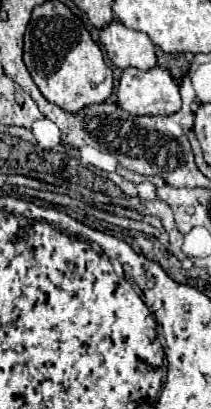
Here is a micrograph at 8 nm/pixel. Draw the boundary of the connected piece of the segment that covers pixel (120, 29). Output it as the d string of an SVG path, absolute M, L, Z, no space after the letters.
M112 20L108 26L100 28L100 42L106 48L108 58L118 68L134 66L140 70L150 70L156 66L152 40L144 32L126 28L118 20Z

